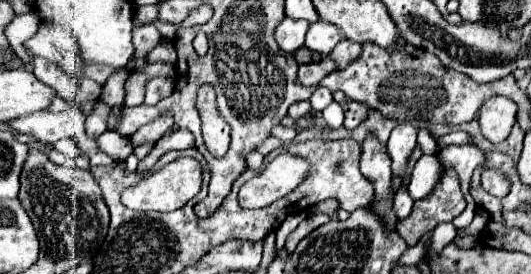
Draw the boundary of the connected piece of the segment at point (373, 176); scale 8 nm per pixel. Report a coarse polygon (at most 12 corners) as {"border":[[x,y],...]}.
{"border":[[366,135],[360,173],[376,189],[370,205],[386,223],[392,211],[392,161],[376,135]]}

